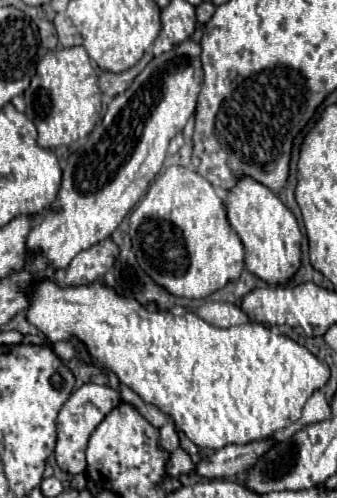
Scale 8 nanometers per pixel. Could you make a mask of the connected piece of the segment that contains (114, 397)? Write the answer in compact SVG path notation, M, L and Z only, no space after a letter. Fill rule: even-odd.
M84 384L78 388L62 406L58 414L58 442L56 442L56 462L68 474L82 474L86 472L86 444L92 436L94 428L110 414L114 408L120 406L120 394L110 386L98 384Z

